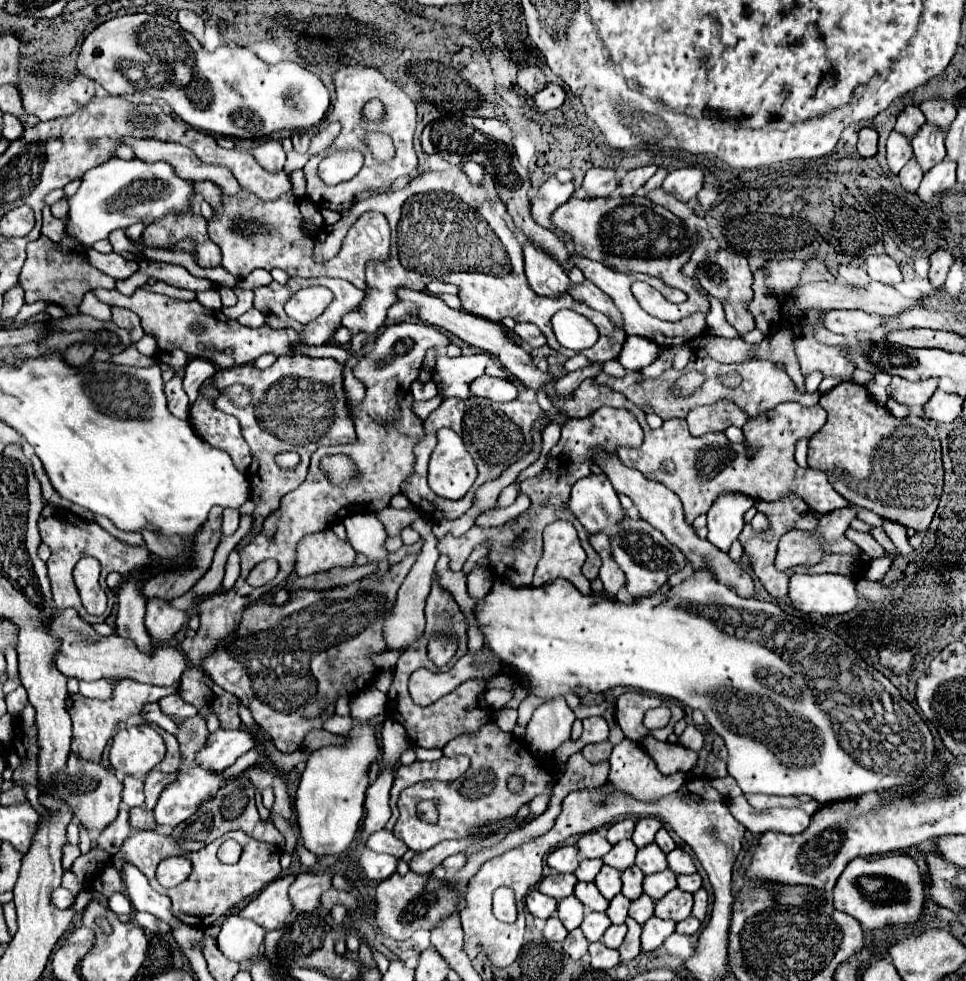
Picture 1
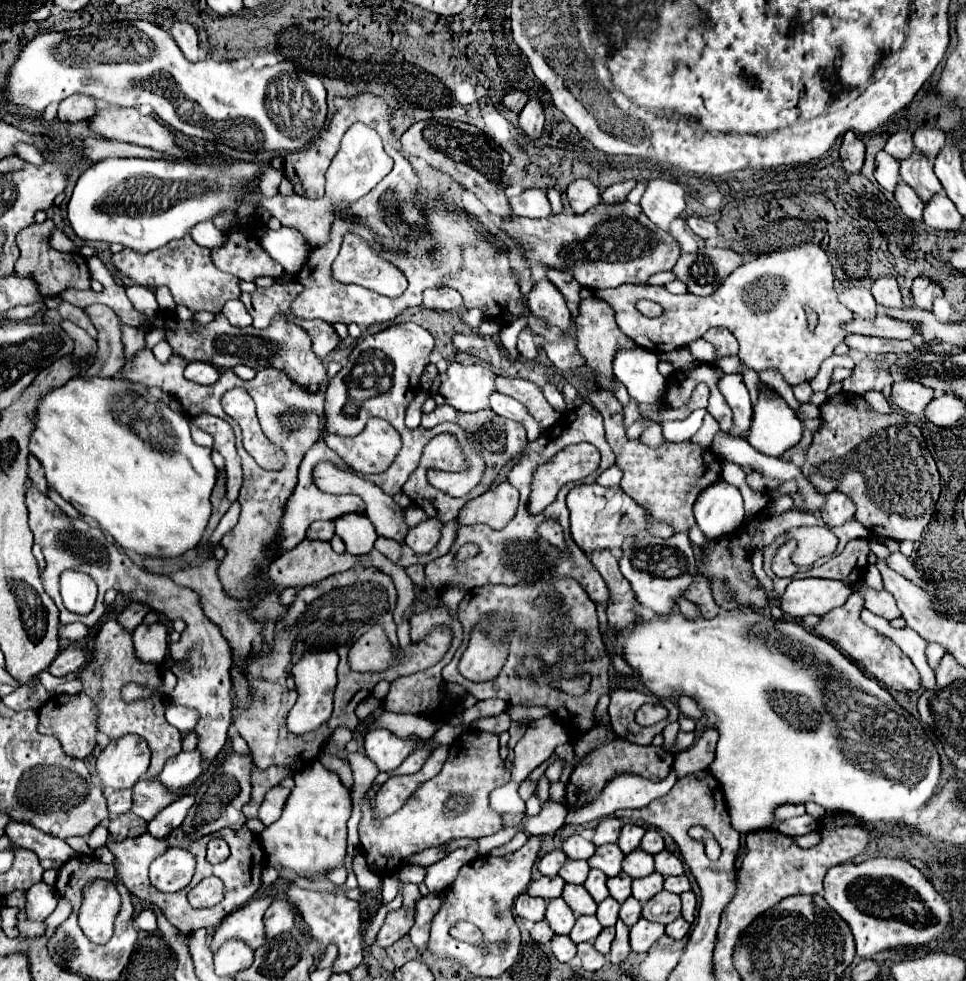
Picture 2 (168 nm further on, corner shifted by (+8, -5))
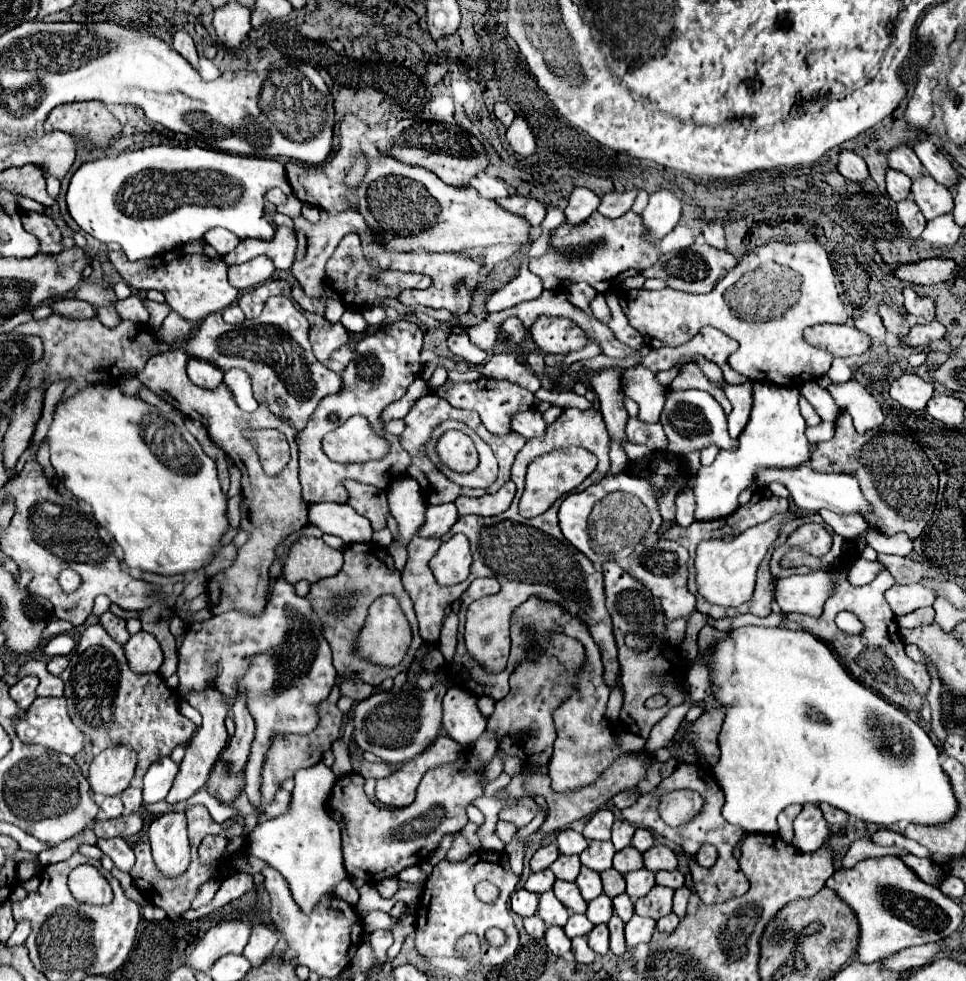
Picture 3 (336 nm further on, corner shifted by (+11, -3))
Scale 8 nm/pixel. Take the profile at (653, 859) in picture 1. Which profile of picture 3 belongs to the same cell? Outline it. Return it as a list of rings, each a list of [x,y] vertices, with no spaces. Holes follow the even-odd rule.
[[[627,847],[627,849],[615,853],[613,867],[615,867],[619,873],[627,875],[629,871],[635,871],[635,869],[641,869],[641,867],[643,867],[643,857],[641,857],[641,853],[639,853],[635,847]]]

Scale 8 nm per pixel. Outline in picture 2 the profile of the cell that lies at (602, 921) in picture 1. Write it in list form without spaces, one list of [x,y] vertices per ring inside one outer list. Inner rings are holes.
[[[578,917],[576,925],[570,931],[570,939],[574,943],[582,943],[582,941],[594,941],[602,931],[602,925],[594,919],[594,917]]]

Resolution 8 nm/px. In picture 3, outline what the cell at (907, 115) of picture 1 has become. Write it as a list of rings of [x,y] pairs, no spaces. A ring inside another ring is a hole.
[[[897,145],[887,153],[887,163],[889,167],[909,175],[909,177],[917,177],[923,175],[925,169],[921,165],[921,161],[917,161],[917,155],[913,153],[913,149],[909,145]]]

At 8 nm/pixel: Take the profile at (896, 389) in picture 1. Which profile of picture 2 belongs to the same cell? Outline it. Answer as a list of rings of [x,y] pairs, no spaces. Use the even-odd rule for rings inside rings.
[[[904,379],[904,381],[898,381],[892,385],[892,401],[906,413],[912,413],[912,415],[920,415],[924,411],[924,407],[932,401],[934,397],[934,391],[916,383],[916,381],[910,381],[910,379]]]

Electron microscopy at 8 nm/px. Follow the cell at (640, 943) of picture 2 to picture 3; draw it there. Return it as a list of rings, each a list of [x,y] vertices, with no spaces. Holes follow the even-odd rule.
[[[633,915],[629,923],[625,923],[625,939],[627,947],[637,947],[639,943],[647,943],[653,937],[655,931],[655,921],[649,917],[639,917]]]

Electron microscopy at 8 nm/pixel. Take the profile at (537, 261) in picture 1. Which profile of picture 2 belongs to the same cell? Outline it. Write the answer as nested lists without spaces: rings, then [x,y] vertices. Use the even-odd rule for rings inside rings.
[[[548,279],[536,281],[528,295],[528,307],[534,317],[546,323],[546,327],[560,327],[562,333],[570,331],[570,311],[566,307],[566,299]]]

